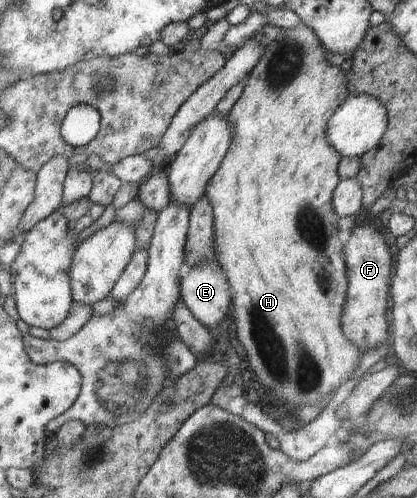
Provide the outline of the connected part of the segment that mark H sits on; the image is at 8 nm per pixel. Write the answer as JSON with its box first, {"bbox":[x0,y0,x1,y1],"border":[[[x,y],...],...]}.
{"bbox":[207,22,358,412],"border":[[[300,22],[295,27],[282,29],[278,38],[271,41],[265,48],[260,62],[256,68],[247,76],[244,81],[244,90],[239,99],[228,112],[229,123],[233,128],[233,139],[229,152],[225,156],[221,167],[218,169],[213,180],[207,189],[208,198],[213,204],[217,260],[225,271],[229,284],[234,286],[232,293],[234,310],[232,316],[238,322],[238,339],[244,344],[247,358],[254,368],[260,383],[276,394],[277,405],[281,409],[292,410],[295,412],[308,404],[316,404],[320,398],[328,396],[330,398],[340,384],[346,381],[346,378],[352,370],[358,366],[358,349],[354,344],[346,340],[341,331],[342,304],[345,304],[344,292],[347,292],[346,279],[344,276],[344,263],[340,258],[342,244],[338,242],[338,215],[333,207],[333,194],[337,190],[338,181],[338,163],[341,155],[338,149],[330,144],[327,137],[329,120],[333,118],[337,108],[347,99],[346,74],[338,65],[332,66],[326,58],[327,48],[322,44],[319,36],[305,23]]]}

